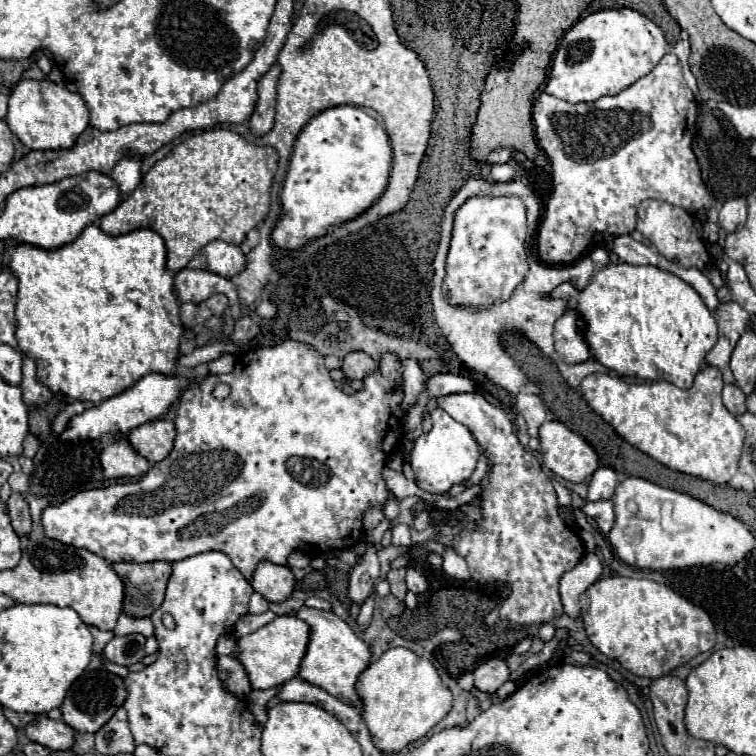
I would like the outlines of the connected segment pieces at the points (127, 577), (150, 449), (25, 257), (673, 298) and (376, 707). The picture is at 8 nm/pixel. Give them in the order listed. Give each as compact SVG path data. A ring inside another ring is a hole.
M113 563L115 573L125 585L123 613L129 617L149 617L161 607L165 587L171 573L171 563Z
M151 421L129 433L115 433L113 439L129 441L129 445L149 463L157 463L163 461L173 449L175 425L173 421Z
M91 223L83 229L83 233L73 243L63 245L59 249L49 251L49 249L33 247L29 243L7 243L5 253L9 255L7 267L19 281L17 309L15 309L15 319L17 319L15 337L17 337L17 343L19 343L19 351L23 351L27 357L35 359L37 363L41 363L47 369L45 385L49 389L61 391L75 401L95 401L97 403L101 399L113 397L115 393L133 385L135 381L139 381L143 375L147 375L151 371L163 373L163 375L173 373L175 361L179 357L179 339L183 335L183 327L179 325L179 301L173 293L173 281L171 281L171 275L165 269L165 243L163 243L161 235L157 235L151 229L135 229L135 231L125 233L125 235L107 235L99 225Z
M609 263L595 271L593 279L585 289L577 289L571 281L557 285L545 297L549 299L563 299L575 313L583 319L583 337L593 353L593 357L619 375L629 375L631 371L639 379L649 381L669 381L677 387L687 389L693 385L697 371L705 361L705 353L717 341L717 321L713 313L703 303L701 295L677 277L671 271L659 269L655 265L631 265L631 263Z
M395 647L373 661L357 679L357 695L363 703L361 717L367 723L373 743L381 753L399 753L409 743L431 731L451 709L451 691L443 685L437 669L411 649Z

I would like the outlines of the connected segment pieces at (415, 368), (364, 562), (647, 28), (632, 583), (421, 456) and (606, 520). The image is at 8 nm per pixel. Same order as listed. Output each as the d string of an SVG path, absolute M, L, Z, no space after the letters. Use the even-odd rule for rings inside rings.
M405 359L403 361L405 369L403 369L403 377L405 377L405 407L411 407L417 397L419 391L423 389L423 369L419 367L419 363L415 359Z
M369 543L365 555L359 559L359 563L353 567L349 575L349 599L355 605L363 605L365 599L373 595L373 587L379 579L379 561L377 551Z
M605 9L577 21L559 41L547 75L545 93L569 103L591 103L603 95L619 93L645 77L667 53L663 31L633 9Z
M607 577L593 583L583 597L583 627L591 643L607 657L617 659L627 671L653 679L661 677L675 667L687 663L701 651L709 651L715 645L715 627L711 617L685 597L677 595L673 589L659 585L649 579L629 579L629 577Z
M435 409L431 413L431 419L433 419L433 429L415 441L409 463L415 471L417 485L423 491L445 493L453 485L463 483L463 481L467 481L467 477L471 477L471 473L479 461L479 445L477 445L475 437L469 433L469 429L465 425L461 425L459 421L455 421L447 411Z
M601 499L601 501L589 501L583 507L583 511L597 521L597 525L599 525L599 529L603 533L609 533L609 529L613 527L613 521L615 521L615 513L613 513L611 501L605 501L605 499Z

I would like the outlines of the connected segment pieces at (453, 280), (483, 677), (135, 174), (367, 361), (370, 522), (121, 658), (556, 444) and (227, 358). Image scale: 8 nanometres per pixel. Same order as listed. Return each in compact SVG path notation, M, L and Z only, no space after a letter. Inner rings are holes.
M471 197L455 215L451 249L447 255L447 295L453 305L493 305L493 301L503 301L513 293L513 289L521 283L527 269L527 219L525 205L519 197Z
M487 659L485 663L481 663L475 671L475 687L487 693L495 693L505 681L509 681L509 667L503 659Z
M111 171L111 177L119 183L123 195L129 195L141 181L141 171Z
M351 351L345 355L341 371L345 373L347 379L363 379L365 375L373 373L377 363L363 351Z
M367 509L365 511L365 517L363 517L363 523L365 523L365 529L371 531L373 525L379 525L383 521L383 509Z
M133 633L131 637L113 637L103 649L103 653L109 661L129 667L143 659L143 649L145 649L145 637Z
M547 421L539 427L539 443L545 467L565 481L587 481L599 467L597 453L589 449L589 443L559 421Z
M224 355L208 364L210 374L230 373L235 365L235 358L232 355Z

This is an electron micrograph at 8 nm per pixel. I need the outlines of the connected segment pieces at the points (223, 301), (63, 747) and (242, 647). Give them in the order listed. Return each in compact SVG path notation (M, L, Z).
M223 293L213 295L213 297L209 297L209 299L205 301L205 305L211 309L211 313L213 313L215 317L221 317L221 315L225 313L225 309L227 309L227 297L225 297Z
M37 715L27 727L27 737L35 743L41 743L53 751L69 751L75 743L75 731L63 721L49 719L47 715Z
M281 615L269 625L257 629L255 633L239 637L231 655L237 657L245 667L253 689L269 689L279 687L297 675L301 659L307 651L307 643L309 643L309 625L297 617Z

